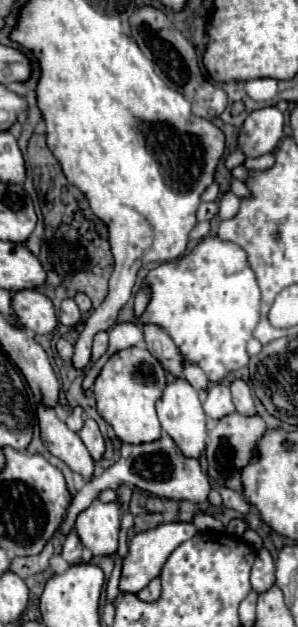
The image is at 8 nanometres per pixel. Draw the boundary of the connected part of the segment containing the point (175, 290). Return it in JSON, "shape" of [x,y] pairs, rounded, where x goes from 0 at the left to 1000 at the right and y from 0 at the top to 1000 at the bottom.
{"shape":[[[691,376],[631,405],[503,431],[483,450],[510,456],[510,478],[477,501],[470,517],[537,517],[570,533],[617,574],[658,577],[691,593],[698,606],[745,606],[765,593],[832,581],[826,549],[872,507],[872,459],[852,431],[826,421],[826,402],[812,402],[799,389],[772,389],[732,376]]]}

